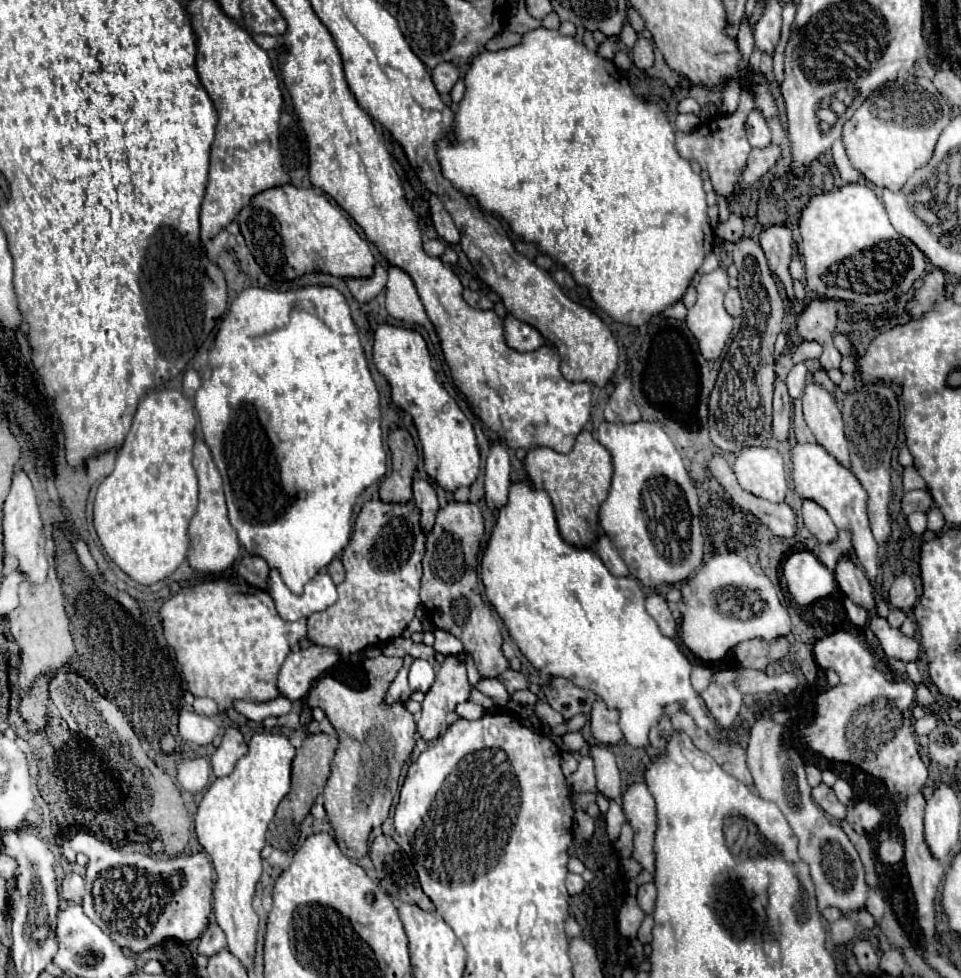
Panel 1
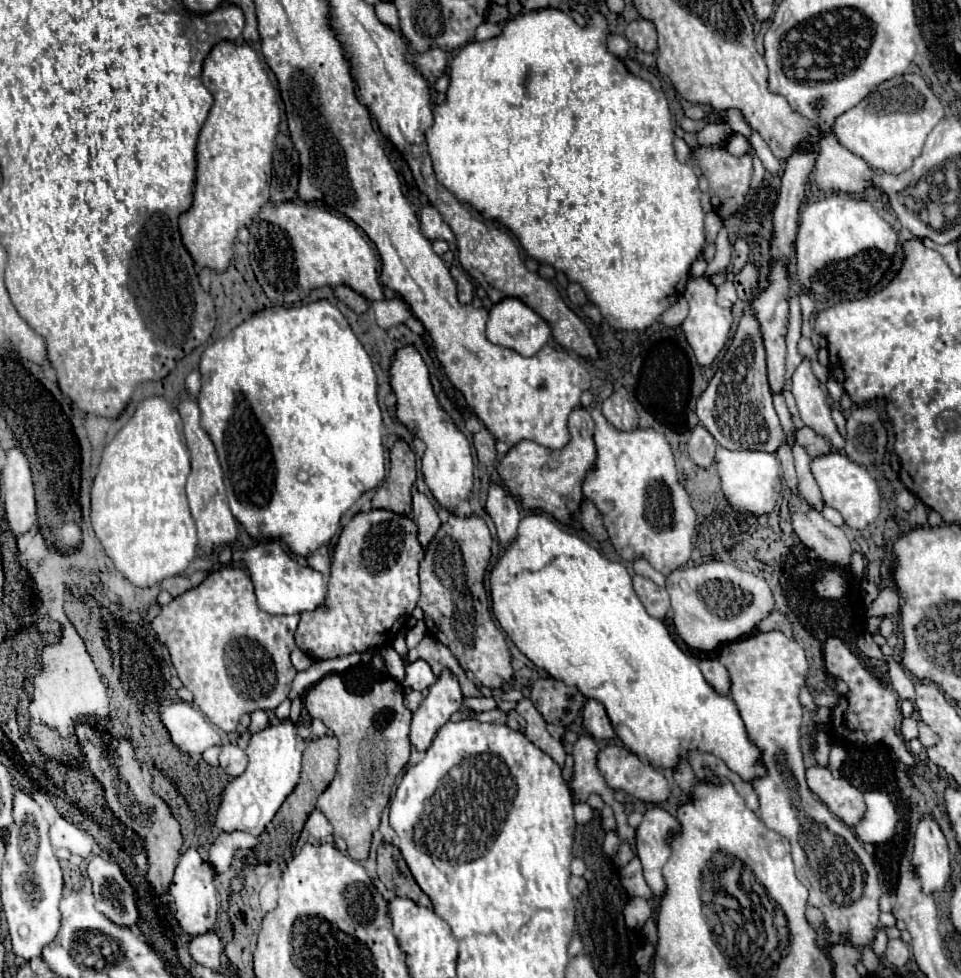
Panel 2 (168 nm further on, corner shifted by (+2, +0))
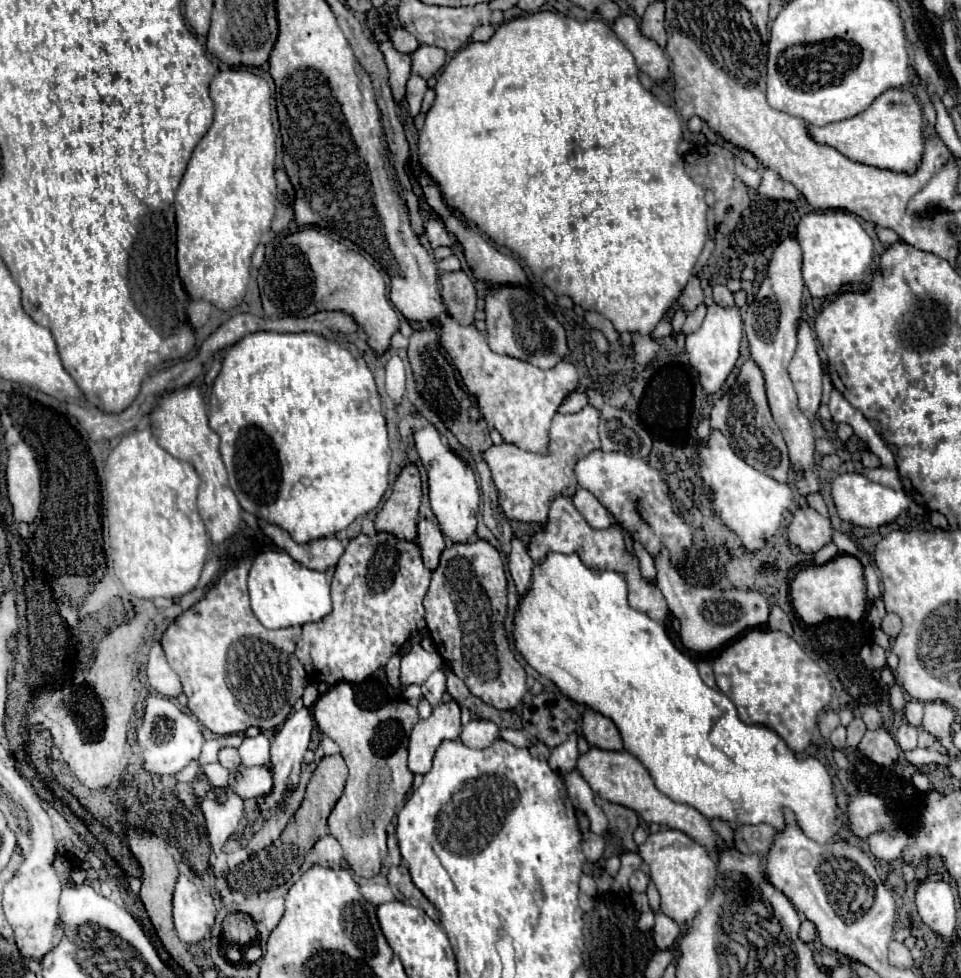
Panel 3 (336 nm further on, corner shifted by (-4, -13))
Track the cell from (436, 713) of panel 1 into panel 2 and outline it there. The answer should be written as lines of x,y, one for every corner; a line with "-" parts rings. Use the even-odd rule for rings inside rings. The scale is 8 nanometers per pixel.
443,669
437,683
429,687
429,695
421,701
411,721
411,743
417,751
429,749
437,729
449,721
449,717
463,705
463,695
457,677

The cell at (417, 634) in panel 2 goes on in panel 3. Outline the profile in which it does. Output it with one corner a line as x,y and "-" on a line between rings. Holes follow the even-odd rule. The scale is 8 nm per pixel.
413,644
401,658
401,688
411,684
423,684
427,676
443,666
443,658
437,652
425,652
419,644

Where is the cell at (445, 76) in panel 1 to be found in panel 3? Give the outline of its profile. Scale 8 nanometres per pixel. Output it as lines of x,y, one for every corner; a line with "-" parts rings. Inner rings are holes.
419,46
411,58
413,58
413,74
427,80
445,66
447,54
435,46

